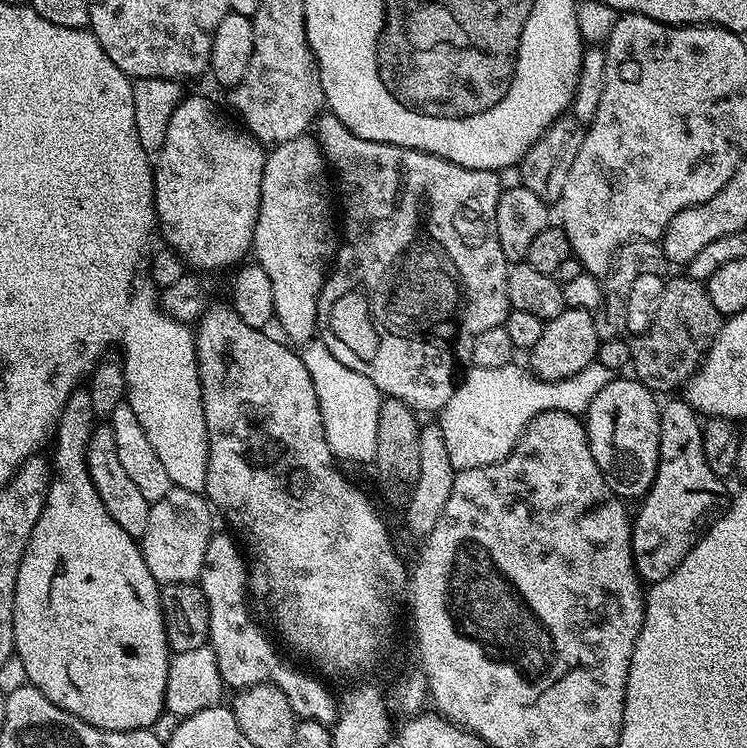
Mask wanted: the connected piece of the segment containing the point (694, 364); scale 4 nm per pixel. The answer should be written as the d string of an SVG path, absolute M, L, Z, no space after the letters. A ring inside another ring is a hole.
M687 274L666 281L656 300L648 329L631 341L630 368L636 371L633 372L635 379L656 394L672 394L675 388L676 391L683 389L714 342L721 323L720 312L714 310L714 302L710 302L708 289L701 281L691 280Z

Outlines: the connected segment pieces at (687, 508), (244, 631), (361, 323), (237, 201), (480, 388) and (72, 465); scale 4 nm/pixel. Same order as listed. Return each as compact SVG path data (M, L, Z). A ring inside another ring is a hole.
M668 398L660 409L660 461L650 490L639 501L640 509L632 520L632 562L641 581L654 585L666 578L690 554L712 523L726 511L730 492L724 489L725 481L710 470L706 463L706 450L702 450L702 420L683 398Z
M220 531L212 535L206 546L206 558L202 562L198 581L199 588L205 595L206 606L209 608L207 643L211 645L217 659L221 678L232 690L249 688L255 684L278 686L278 690L286 694L292 711L299 719L335 725L338 719L338 700L335 695L332 697L328 693L328 688L324 685L327 683L317 678L311 671L303 672L302 669L295 668L290 661L283 660L279 650L272 645L273 637L271 635L268 637L260 629L259 622L252 617L254 608L250 603L248 591L250 568L241 545L231 535L229 536Z
M331 114L321 115L317 119L314 125L314 135L320 142L321 150L324 151L324 158L328 162L329 169L334 173L335 183L336 180L340 183L340 192L344 195L344 228L342 224L342 239L339 241L334 263L331 265L322 290L320 291L320 297L318 298L318 322L316 323L316 330L319 343L324 344L326 350L330 350L330 354L334 354L334 358L338 358L338 362L342 362L342 366L346 366L350 370L354 370L358 374L370 378L370 382L374 382L374 386L380 389L385 397L406 402L413 410L420 414L423 414L423 412L436 412L439 408L440 411L447 409L450 398L457 390L458 377L461 375L465 365L471 361L472 351L474 350L474 338L478 338L478 334L482 334L485 330L494 330L495 328L501 327L510 311L508 295L506 294L506 278L508 277L510 262L502 254L502 246L498 242L498 230L496 229L496 207L498 206L498 198L502 191L502 183L500 184L500 178L502 178L501 173L491 172L490 170L470 170L466 166L458 166L446 158L438 158L434 154L426 154L422 150L410 150L406 146L394 146L386 142L370 142L366 138L358 138L350 130L346 130L346 126L342 126L342 122L338 122L338 118Z
M185 95L174 114L170 117L170 124L166 127L166 140L162 143L162 148L158 153L158 159L154 164L154 203L156 206L156 219L158 221L158 232L164 235L163 243L169 248L176 249L177 254L184 259L185 265L189 269L204 272L220 272L223 268L235 269L237 265L245 259L244 256L253 251L252 239L256 229L256 219L260 209L260 195L262 194L262 174L264 173L264 157L266 155L265 145L261 144L251 132L243 127L235 128L232 124L227 124L218 113L212 109L212 104L208 100L203 100L200 96Z
M595 362L586 366L586 370L578 370L578 374L561 380L541 380L535 374L527 375L520 376L516 366L509 366L498 370L476 368L476 380L472 380L467 375L463 377L468 384L468 392L482 394L488 400L488 410L492 410L492 420L488 424L486 440L476 450L470 450L464 460L484 460L484 466L490 466L506 458L519 442L526 425L538 414L543 412L587 413L590 402L594 402L594 394L598 394L602 386L606 386L614 379L614 373L606 370L606 366Z
M87 387L74 388L68 396L66 406L60 411L60 418L54 428L56 449L50 455L50 479L46 502L42 506L42 514L38 514L38 522L34 522L34 530L28 539L26 550L22 554L22 562L18 566L18 582L14 590L14 656L21 660L25 667L27 683L54 706L82 718L82 722L90 722L90 726L101 728L107 732L125 732L139 728L151 728L156 719L165 712L164 699L166 698L167 672L170 659L170 649L167 642L166 626L164 625L163 610L160 608L161 585L150 574L140 553L137 537L126 534L118 522L106 510L102 498L98 498L98 490L88 473L88 440L92 437L92 430L98 417Z

